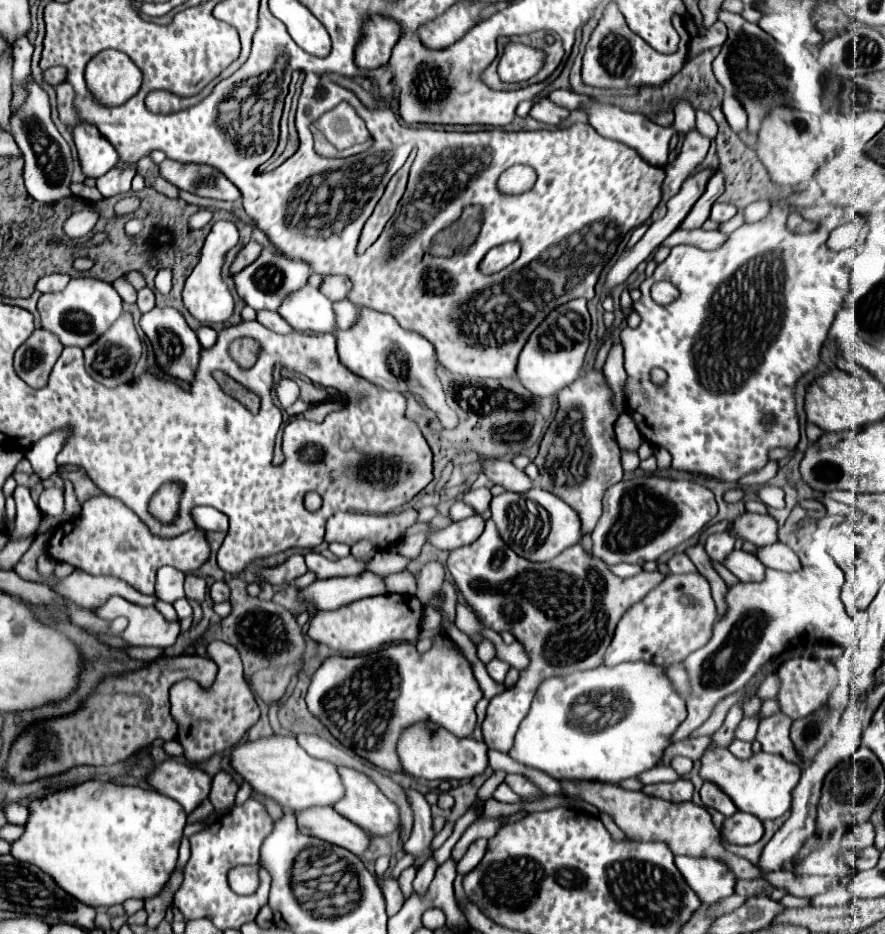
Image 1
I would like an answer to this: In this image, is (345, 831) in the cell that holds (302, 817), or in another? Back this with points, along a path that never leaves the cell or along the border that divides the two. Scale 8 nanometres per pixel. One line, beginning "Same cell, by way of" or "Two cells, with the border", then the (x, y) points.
Same cell, by way of (324, 827)

